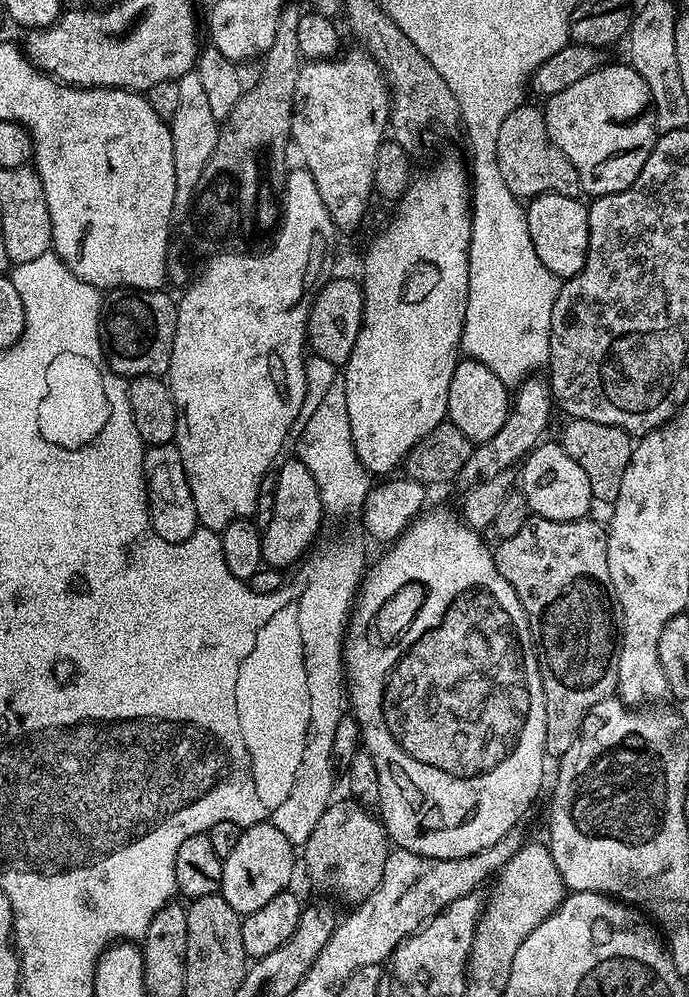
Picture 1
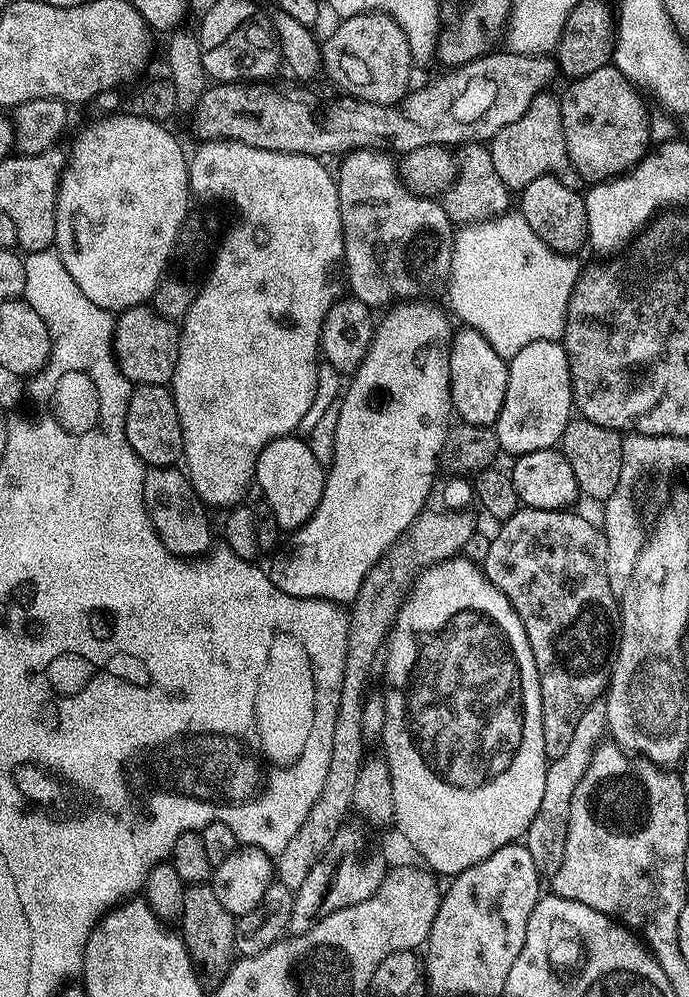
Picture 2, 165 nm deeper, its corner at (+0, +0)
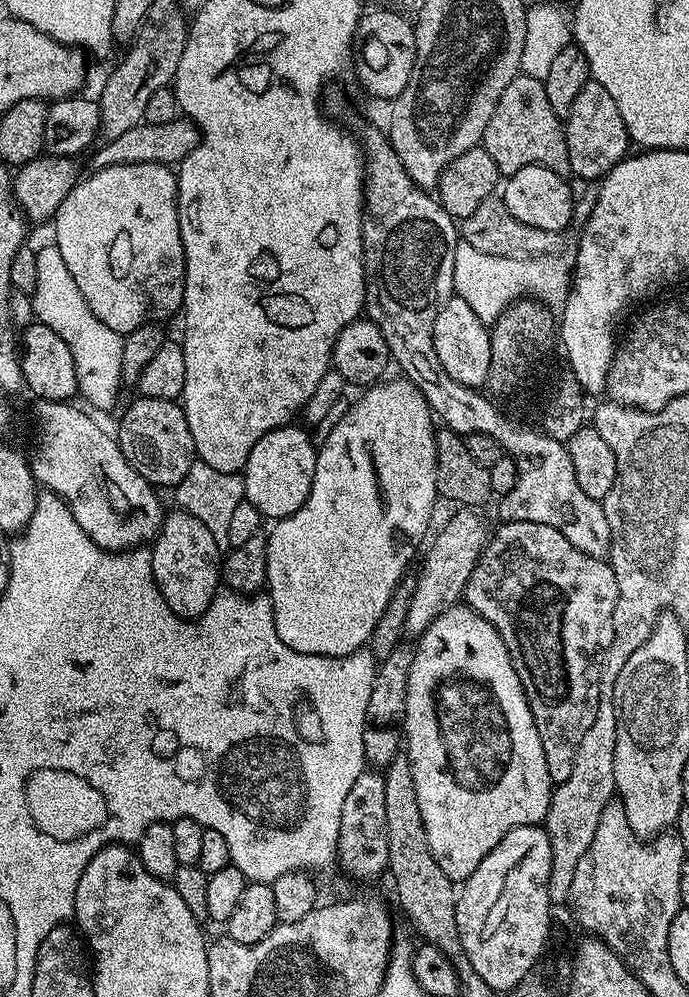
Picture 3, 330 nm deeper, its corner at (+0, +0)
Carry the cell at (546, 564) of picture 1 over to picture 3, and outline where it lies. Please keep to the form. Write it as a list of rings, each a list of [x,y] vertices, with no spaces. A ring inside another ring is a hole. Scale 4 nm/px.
[[[513,520],[499,526],[501,528],[497,532],[495,529],[484,545],[474,574],[470,574],[470,582],[466,582],[462,600],[498,630],[522,682],[530,714],[534,714],[534,726],[538,726],[538,738],[542,738],[542,754],[546,754],[546,770],[553,785],[557,785],[570,778],[574,754],[578,754],[578,746],[586,730],[590,730],[594,714],[598,714],[600,665],[614,638],[618,578],[614,578],[614,570],[607,559],[582,554],[582,550],[570,546],[554,526]]]

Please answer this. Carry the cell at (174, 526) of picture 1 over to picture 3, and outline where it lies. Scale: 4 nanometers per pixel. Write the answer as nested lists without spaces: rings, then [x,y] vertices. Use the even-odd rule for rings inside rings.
[[[183,510],[169,511],[151,545],[152,573],[162,598],[176,616],[195,618],[203,614],[222,584],[222,549],[206,526]]]

